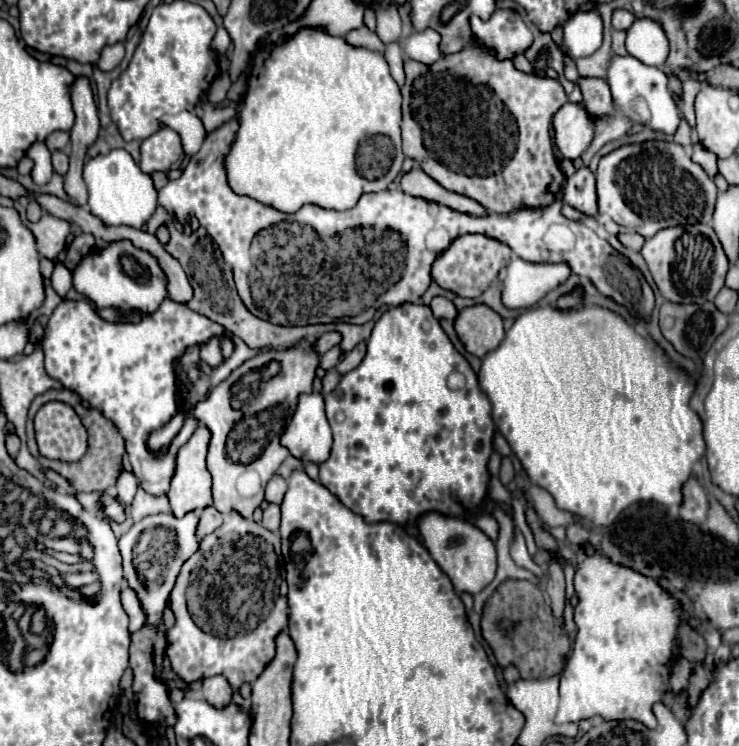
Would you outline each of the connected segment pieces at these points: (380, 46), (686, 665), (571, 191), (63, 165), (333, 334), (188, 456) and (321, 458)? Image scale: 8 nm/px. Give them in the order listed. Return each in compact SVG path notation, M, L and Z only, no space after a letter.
M366 27L350 31L346 35L346 41L354 47L366 47L366 49L372 49L372 51L378 51L378 53L384 53L384 49L386 49L386 45L376 37L376 33L368 31Z
M678 657L678 661L674 663L674 669L672 669L672 677L670 677L670 685L672 685L674 695L680 695L688 687L688 679L692 675L692 669L694 669L694 665L688 659Z
M584 165L564 183L562 203L572 205L574 209L596 215L596 187L594 187L594 173Z
M54 151L52 153L52 165L54 165L56 173L66 175L68 173L68 155L64 151Z
M330 331L330 333L324 333L322 337L318 337L318 341L316 341L316 351L318 353L326 353L328 349L332 349L334 345L338 345L342 341L342 337L340 337L340 333L338 331Z
M198 425L198 429L192 433L192 437L178 451L176 473L172 477L172 485L170 485L170 491L168 491L170 507L172 507L172 513L176 517L182 517L184 513L188 513L192 509L204 509L204 507L208 507L212 503L212 497L210 497L210 477L208 477L208 469L204 465L208 443L210 443L208 427Z
M320 393L300 395L298 407L280 443L292 457L304 463L320 465L330 457L332 431L324 415L324 397Z

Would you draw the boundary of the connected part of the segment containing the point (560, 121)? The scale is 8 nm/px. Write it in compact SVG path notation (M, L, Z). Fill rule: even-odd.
M568 101L554 115L556 147L564 159L578 159L592 143L598 129L598 119L594 119L588 109L580 103Z

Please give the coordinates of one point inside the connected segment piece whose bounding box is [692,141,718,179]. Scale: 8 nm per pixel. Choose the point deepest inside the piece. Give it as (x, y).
(707, 161)

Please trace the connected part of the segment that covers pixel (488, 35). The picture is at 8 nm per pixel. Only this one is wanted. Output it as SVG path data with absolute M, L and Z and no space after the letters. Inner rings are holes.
M496 9L486 23L472 15L470 31L472 45L494 51L498 61L512 61L516 55L526 53L534 41L530 27L512 9Z

